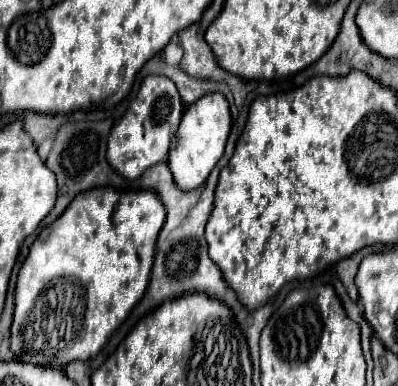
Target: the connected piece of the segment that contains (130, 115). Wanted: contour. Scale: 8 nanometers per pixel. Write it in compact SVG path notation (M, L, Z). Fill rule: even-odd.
M148 76L142 82L138 96L132 100L122 120L110 132L108 164L112 164L112 168L120 176L128 180L136 180L144 174L144 170L158 164L160 160L166 160L170 140L178 130L182 112L184 112L184 104L180 100L176 84L172 84L172 80L168 80L166 76Z

